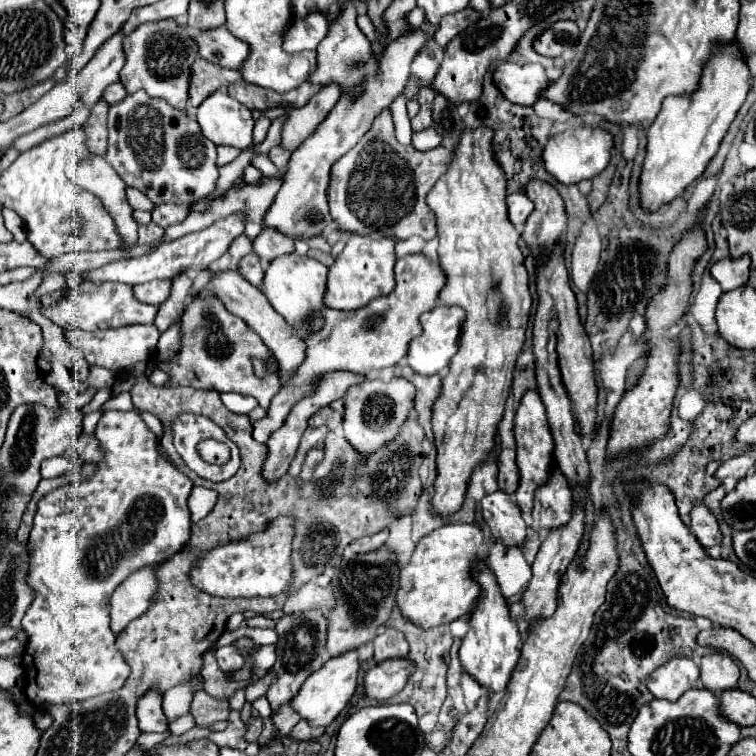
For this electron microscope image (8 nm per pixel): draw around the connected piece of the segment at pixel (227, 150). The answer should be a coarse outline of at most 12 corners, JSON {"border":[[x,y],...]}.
{"border":[[218,147],[218,167],[234,161],[240,155],[238,149]]}

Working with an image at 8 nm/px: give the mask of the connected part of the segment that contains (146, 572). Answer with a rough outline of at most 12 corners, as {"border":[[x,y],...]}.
{"border":[[154,567],[132,573],[112,595],[118,635],[148,607]]}

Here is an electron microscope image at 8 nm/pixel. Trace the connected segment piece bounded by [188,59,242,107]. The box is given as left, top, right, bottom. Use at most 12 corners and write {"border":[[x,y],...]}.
{"border":[[206,59],[190,67],[190,105],[198,107],[240,73]]}

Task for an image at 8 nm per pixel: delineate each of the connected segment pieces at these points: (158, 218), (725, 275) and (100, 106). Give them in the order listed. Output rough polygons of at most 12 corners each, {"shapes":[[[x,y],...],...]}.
{"shapes":[[[160,205],[152,211],[152,221],[170,227],[184,221],[188,207]],[[726,257],[710,267],[724,293],[742,287],[750,257]],[[100,99],[88,121],[88,151],[94,155],[106,153],[106,115],[108,103]]]}

